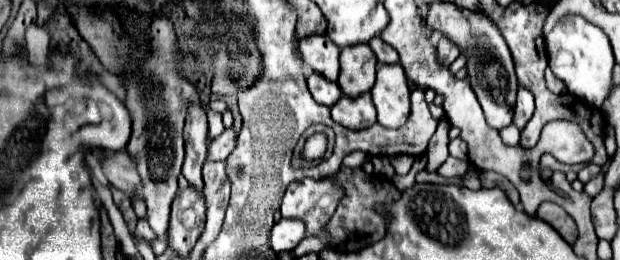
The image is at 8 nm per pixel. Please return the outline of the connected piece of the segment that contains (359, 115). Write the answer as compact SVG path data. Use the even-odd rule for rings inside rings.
M362 94L358 98L342 96L332 108L332 120L350 130L364 130L376 124L376 108L372 104L370 94Z

